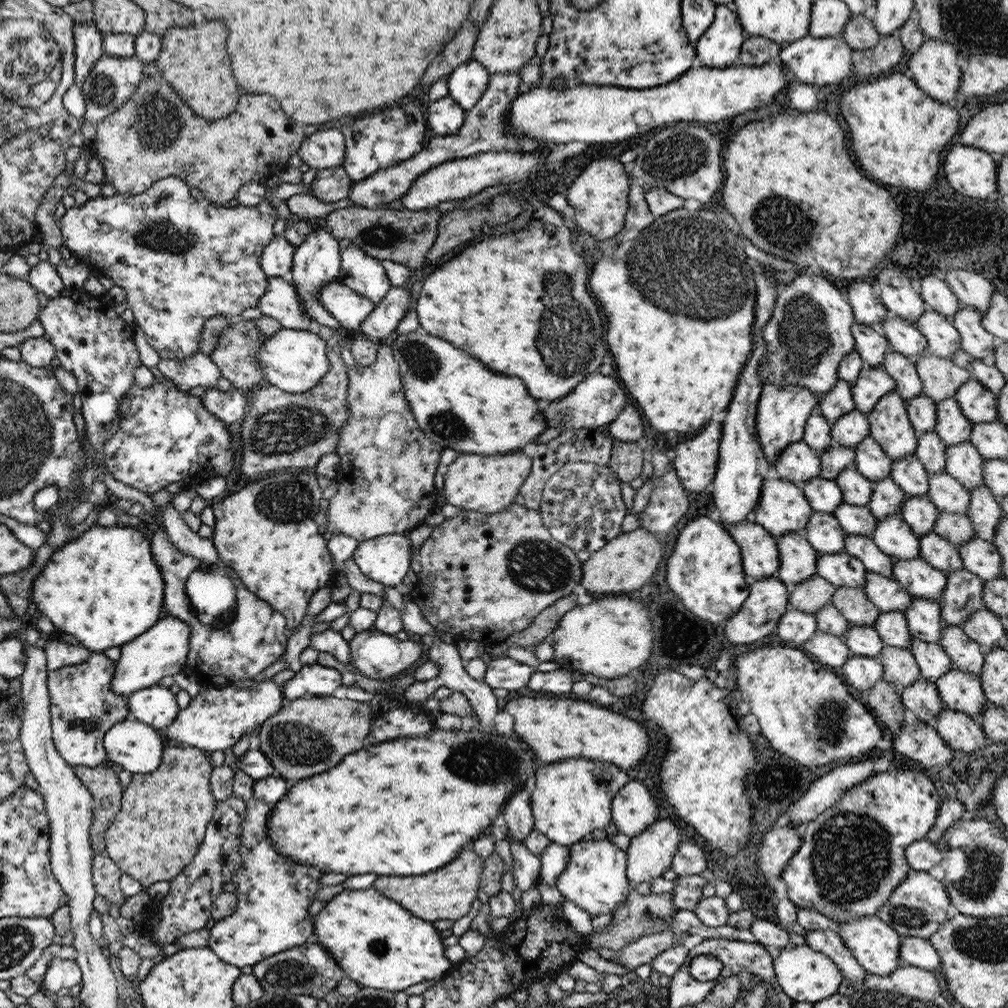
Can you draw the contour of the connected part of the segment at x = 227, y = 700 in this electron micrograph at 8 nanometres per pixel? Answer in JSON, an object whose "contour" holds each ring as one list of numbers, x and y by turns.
{"contour":[[272,680,261,681,250,688,216,687,201,689,195,698,191,698,189,706,179,710,175,721,161,731,166,740,187,744,211,754,219,752,228,756,232,746,243,736,255,734,256,729,280,712,283,706,282,690]]}

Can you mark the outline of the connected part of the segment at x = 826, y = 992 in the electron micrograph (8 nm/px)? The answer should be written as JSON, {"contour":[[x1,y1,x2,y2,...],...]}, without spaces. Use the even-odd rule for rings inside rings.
{"contour":[[806,944,789,945,773,952,772,965,774,976,785,995,793,1002,819,1002,837,993,842,975,833,961,824,954,815,952]]}

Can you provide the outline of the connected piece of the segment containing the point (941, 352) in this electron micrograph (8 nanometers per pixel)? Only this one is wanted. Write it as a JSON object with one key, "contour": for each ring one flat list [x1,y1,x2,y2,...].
{"contour":[[926,309,913,325,926,340,926,352,937,358,949,359,960,350,959,333,950,320]]}

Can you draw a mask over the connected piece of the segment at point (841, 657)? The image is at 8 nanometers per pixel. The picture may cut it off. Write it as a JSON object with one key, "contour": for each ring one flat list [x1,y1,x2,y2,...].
{"contour":[[819,630,803,642,801,650,811,656,816,663,834,671,838,671,850,656,850,650,841,638]]}

